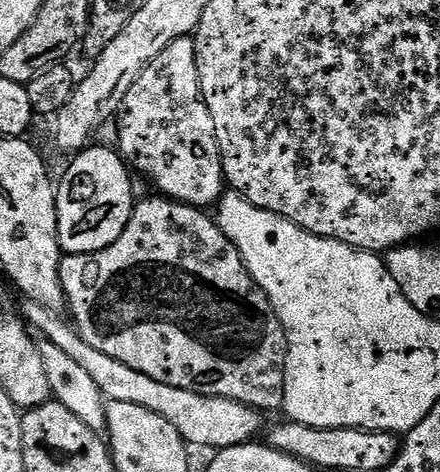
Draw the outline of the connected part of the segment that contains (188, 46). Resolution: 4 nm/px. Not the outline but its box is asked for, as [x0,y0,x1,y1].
[116,35,224,209]

